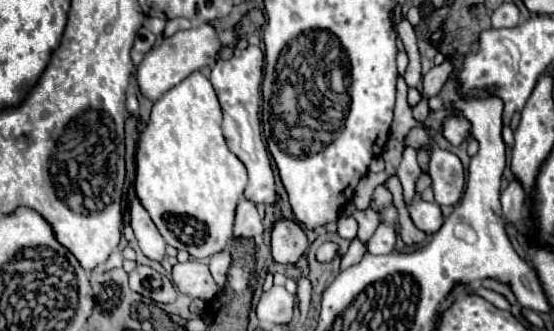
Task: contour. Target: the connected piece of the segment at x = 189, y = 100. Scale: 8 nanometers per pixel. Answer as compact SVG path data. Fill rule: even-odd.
M192 72L186 80L170 88L152 106L152 116L144 132L140 134L136 150L136 194L142 206L148 210L162 238L176 250L188 252L192 258L204 260L226 250L232 240L232 224L236 216L236 204L244 194L248 176L240 158L230 152L222 136L222 110L216 92L202 72Z

